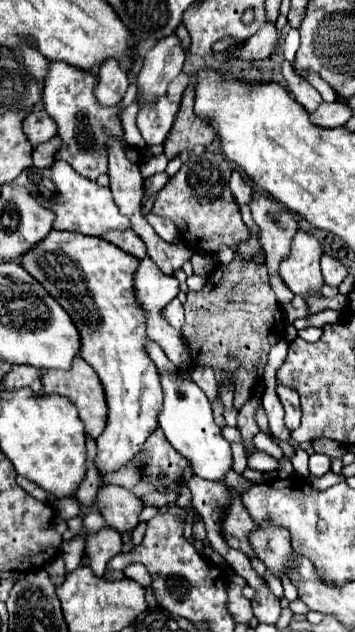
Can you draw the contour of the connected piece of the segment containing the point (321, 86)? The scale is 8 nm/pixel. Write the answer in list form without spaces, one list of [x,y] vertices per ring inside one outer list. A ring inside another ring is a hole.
[[[311,73],[307,81],[309,81],[309,83],[311,83],[319,93],[321,93],[321,97],[323,97],[325,101],[335,101],[335,93],[331,91],[331,87],[329,87],[325,81],[321,81],[315,73]]]

